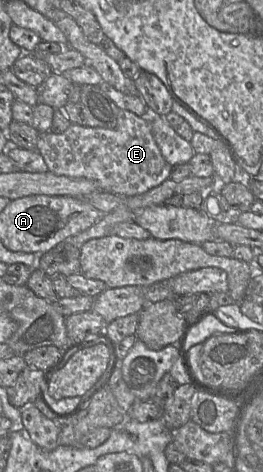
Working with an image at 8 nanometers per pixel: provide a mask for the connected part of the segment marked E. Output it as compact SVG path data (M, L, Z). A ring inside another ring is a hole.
M121 109L113 128L71 123L60 134L49 131L40 134L36 150L43 157L49 172L58 176L87 179L96 183L103 192L119 196L146 193L167 180L172 168L154 140L150 118Z

